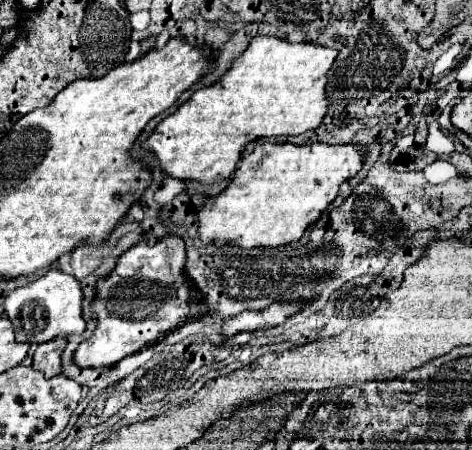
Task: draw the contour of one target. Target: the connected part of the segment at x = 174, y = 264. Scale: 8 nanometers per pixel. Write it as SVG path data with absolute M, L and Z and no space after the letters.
M165 236L155 246L147 246L145 242L139 242L125 250L119 258L115 268L97 282L95 286L95 298L91 302L93 316L97 320L95 332L89 340L81 342L73 354L73 362L79 368L93 368L93 366L113 366L121 358L139 352L143 346L159 342L163 336L167 336L171 330L185 324L189 318L197 318L195 314L195 302L193 292L195 286L185 274L185 244L177 236Z

